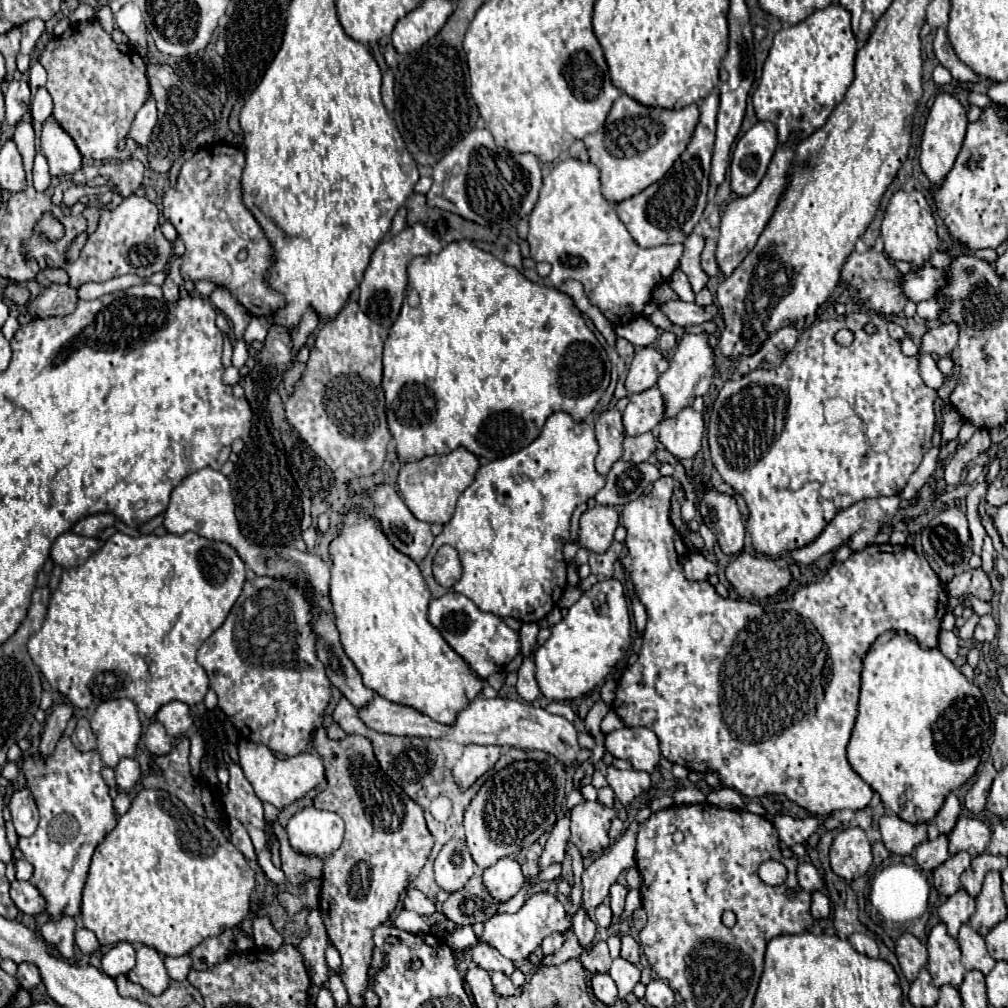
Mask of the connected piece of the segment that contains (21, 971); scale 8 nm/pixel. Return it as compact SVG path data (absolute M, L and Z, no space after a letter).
M22 963L22 965L18 965L18 981L20 981L20 985L26 989L26 991L30 991L30 989L34 989L36 985L40 985L40 973L38 973L38 967L34 967L34 965L30 965L30 963Z

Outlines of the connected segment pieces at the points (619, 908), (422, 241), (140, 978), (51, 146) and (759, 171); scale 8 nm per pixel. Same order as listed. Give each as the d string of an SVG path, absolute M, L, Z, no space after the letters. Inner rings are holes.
M614 883L614 887L610 887L610 907L616 919L620 919L622 911L624 911L624 899L626 899L626 887L622 887L620 883Z
M422 223L406 227L404 231L400 231L394 237L382 239L378 243L378 247L374 249L374 253L372 253L370 265L368 265L368 269L364 273L364 279L360 283L360 299L358 299L358 303L360 303L362 311L366 311L366 315L370 319L374 319L378 325L390 329L394 319L398 317L400 305L404 301L404 293L406 293L406 267L408 267L408 263L414 257L432 255L432 253L438 253L438 251L442 251L440 241Z
M138 945L138 947L140 949L136 949L136 967L128 973L128 979L142 985L152 995L162 995L172 983L164 959L154 947L146 947L146 945Z
M48 117L42 127L42 153L48 159L52 177L72 175L82 167L80 151L74 147L70 135L66 135L66 131L62 131L52 117Z
M760 121L738 139L730 163L732 191L736 195L750 195L766 175L766 169L778 147L776 133L778 129L774 123Z

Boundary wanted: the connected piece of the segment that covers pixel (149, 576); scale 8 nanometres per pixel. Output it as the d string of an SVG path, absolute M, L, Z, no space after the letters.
M116 533L112 535L104 547L100 551L96 551L84 565L78 567L70 567L66 573L62 573L58 589L54 591L50 605L48 605L48 613L44 619L44 625L38 633L34 633L28 641L28 653L32 657L32 661L40 667L42 675L46 677L46 681L50 683L50 687L54 691L58 691L60 695L64 695L74 707L78 709L90 709L96 707L104 701L110 699L130 699L136 703L138 711L144 713L146 717L154 717L156 711L170 703L170 701L182 701L188 705L196 705L204 699L206 691L208 691L208 677L206 671L196 663L196 653L198 647L224 623L224 619L228 617L232 605L236 603L236 599L242 593L242 585L244 585L244 563L242 559L236 555L236 551L226 545L226 543L216 543L216 541L208 541L196 533L184 533L184 535L174 535L168 533L164 537L158 537L154 533L148 535L140 535L140 537L130 537L124 533Z

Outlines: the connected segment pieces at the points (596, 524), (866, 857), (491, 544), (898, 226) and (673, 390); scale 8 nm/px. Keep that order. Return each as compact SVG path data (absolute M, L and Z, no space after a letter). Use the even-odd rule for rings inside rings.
M596 505L594 509L586 509L580 517L578 543L590 553L606 553L610 543L614 541L614 529L618 527L618 513L614 507Z
M858 827L840 831L830 847L830 865L832 871L846 881L862 877L872 865L870 841L866 839L866 833Z
M556 411L528 447L482 465L474 483L458 499L454 517L418 565L432 597L442 597L448 591L434 579L432 559L440 545L452 545L462 563L462 579L454 585L454 591L498 617L514 617L522 623L544 619L556 605L558 595L564 593L566 563L562 547L570 539L570 515L606 483L594 469L596 453L594 429L586 421L576 423L564 411Z
M900 189L892 195L882 219L882 239L884 239L884 251L896 261L910 261L914 265L922 265L930 259L930 255L940 247L940 239L936 235L932 209L922 191Z
M682 335L672 365L658 379L658 389L664 399L664 419L676 417L684 407L690 407L694 397L700 397L708 391L714 373L714 351L708 345L708 335Z

